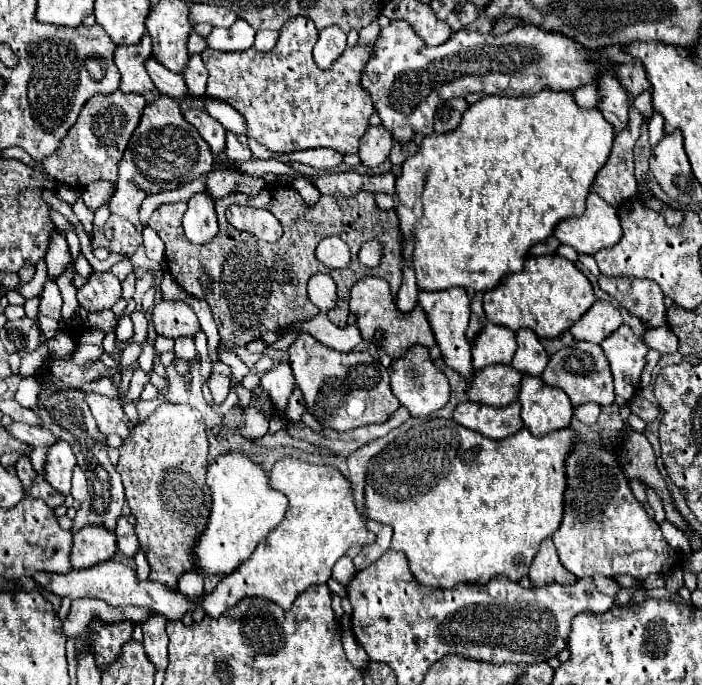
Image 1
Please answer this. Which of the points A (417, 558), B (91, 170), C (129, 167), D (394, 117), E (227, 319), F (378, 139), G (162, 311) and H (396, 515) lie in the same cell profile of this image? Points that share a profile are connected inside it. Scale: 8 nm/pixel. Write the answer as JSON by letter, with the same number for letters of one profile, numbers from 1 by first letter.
{"A":1,"B":2,"C":3,"D":4,"E":5,"F":6,"G":7,"H":1}

